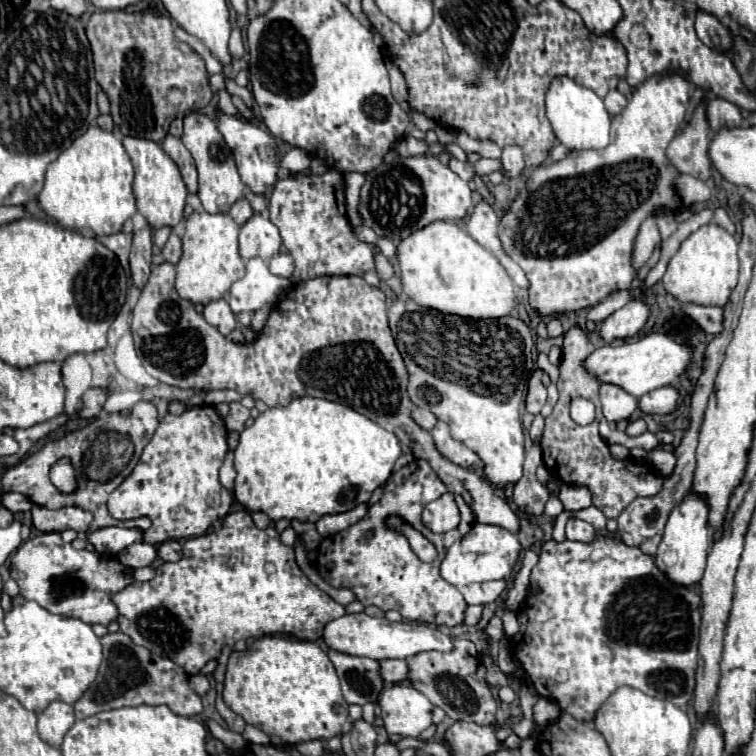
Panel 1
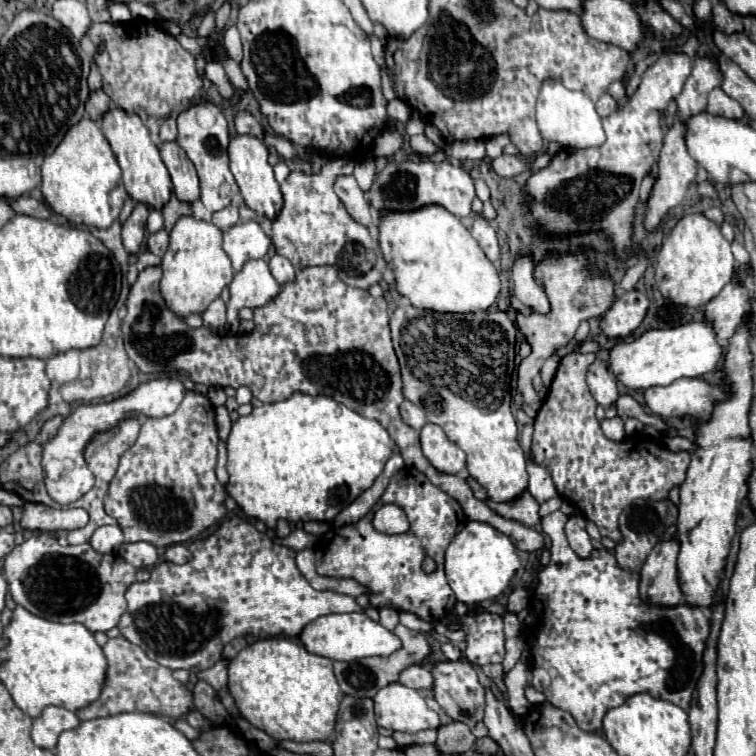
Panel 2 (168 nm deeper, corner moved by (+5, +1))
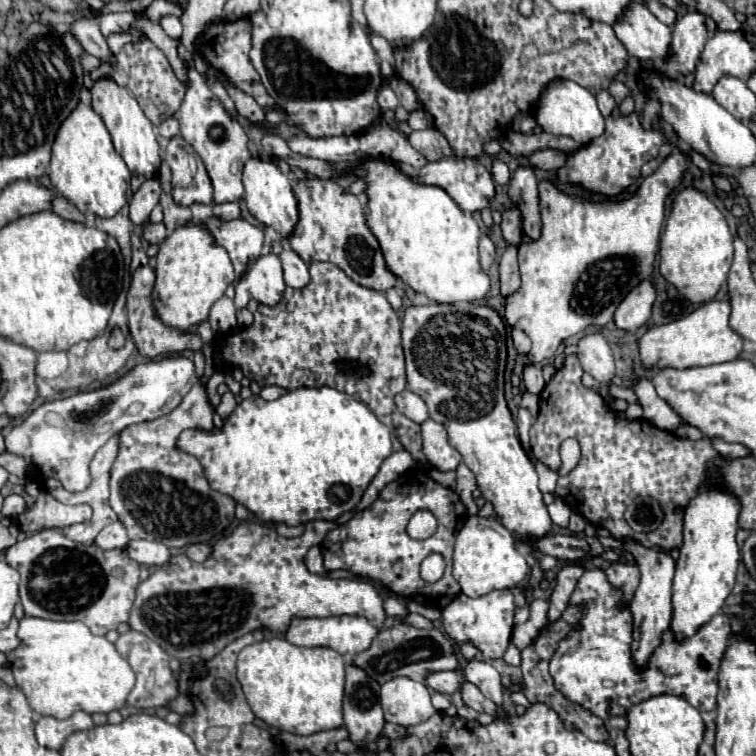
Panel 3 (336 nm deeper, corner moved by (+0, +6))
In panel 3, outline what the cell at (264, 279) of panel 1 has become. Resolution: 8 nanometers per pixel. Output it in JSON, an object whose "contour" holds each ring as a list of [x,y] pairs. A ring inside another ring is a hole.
{"contour":[[[263,255],[259,257],[253,267],[239,279],[235,307],[243,309],[251,299],[263,305],[275,305],[283,297],[285,283],[283,283],[283,269],[279,255]]]}

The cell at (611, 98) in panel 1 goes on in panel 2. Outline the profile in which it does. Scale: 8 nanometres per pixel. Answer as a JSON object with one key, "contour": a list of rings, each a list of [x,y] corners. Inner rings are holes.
{"contour":[[[610,94],[600,96],[598,102],[596,102],[596,110],[598,110],[600,116],[608,116],[608,114],[612,114],[616,108],[618,108],[618,102],[616,102]]]}

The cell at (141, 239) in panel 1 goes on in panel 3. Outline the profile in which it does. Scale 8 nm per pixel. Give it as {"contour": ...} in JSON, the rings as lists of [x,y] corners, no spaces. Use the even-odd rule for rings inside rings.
{"contour":[[[157,175],[145,179],[143,185],[133,193],[129,203],[129,217],[135,225],[141,225],[149,219],[151,209],[159,203],[159,195],[161,195],[161,181]]]}

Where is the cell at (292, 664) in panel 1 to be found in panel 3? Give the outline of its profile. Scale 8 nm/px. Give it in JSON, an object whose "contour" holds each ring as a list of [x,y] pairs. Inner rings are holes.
{"contour":[[[273,637],[261,643],[253,643],[239,653],[237,679],[243,687],[247,703],[255,717],[269,727],[289,731],[295,735],[313,735],[317,731],[337,729],[343,725],[343,685],[345,685],[345,657],[329,647],[295,647],[287,639]]]}

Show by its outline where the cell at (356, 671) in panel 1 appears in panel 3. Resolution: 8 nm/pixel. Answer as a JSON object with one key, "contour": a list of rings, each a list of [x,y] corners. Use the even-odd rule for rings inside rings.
{"contour":[[[399,623],[385,631],[379,631],[379,635],[373,639],[371,647],[367,651],[359,653],[353,659],[353,663],[359,665],[361,669],[365,669],[369,673],[369,677],[373,677],[381,685],[391,681],[397,675],[425,683],[427,675],[431,675],[435,671],[455,671],[459,665],[457,655],[455,655],[455,643],[445,633],[441,633],[439,629],[433,629],[433,631],[417,629],[407,623]]]}

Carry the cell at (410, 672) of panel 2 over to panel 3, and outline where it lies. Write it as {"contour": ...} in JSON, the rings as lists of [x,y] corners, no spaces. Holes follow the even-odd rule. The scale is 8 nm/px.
{"contour":[[[439,671],[439,673],[431,673],[425,681],[427,687],[431,687],[433,691],[439,691],[439,693],[447,693],[447,695],[453,695],[457,689],[459,689],[459,675],[457,671]]]}

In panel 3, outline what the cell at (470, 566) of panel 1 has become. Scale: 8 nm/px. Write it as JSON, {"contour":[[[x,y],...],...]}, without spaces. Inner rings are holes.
{"contour":[[[469,517],[455,541],[453,553],[453,577],[461,585],[461,591],[467,597],[481,597],[493,589],[511,589],[527,577],[529,565],[525,557],[515,547],[515,537],[495,519]]]}

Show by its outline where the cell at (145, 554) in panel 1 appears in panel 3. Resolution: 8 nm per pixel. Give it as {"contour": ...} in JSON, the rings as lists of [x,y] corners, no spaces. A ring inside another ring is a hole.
{"contour":[[[129,541],[127,543],[127,553],[131,555],[131,559],[135,559],[141,565],[147,567],[161,567],[171,559],[169,549],[159,543],[159,541]]]}

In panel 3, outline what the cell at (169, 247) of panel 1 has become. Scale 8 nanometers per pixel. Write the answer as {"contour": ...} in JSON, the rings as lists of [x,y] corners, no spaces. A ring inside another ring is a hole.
{"contour":[[[145,223],[143,227],[143,239],[149,241],[149,243],[155,243],[155,245],[161,245],[167,237],[167,231],[165,231],[165,225],[163,223]]]}

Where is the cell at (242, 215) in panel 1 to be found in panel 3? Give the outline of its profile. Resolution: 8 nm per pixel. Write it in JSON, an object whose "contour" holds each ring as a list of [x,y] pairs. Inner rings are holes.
{"contour":[[[221,203],[221,205],[213,205],[213,215],[217,215],[219,219],[225,219],[225,221],[231,221],[231,219],[239,219],[241,215],[241,209],[239,209],[239,203]]]}

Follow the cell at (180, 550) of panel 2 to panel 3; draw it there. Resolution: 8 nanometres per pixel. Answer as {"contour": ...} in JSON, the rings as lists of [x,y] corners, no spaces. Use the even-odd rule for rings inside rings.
{"contour":[[[199,543],[199,545],[189,545],[185,555],[191,559],[191,561],[205,561],[209,555],[211,555],[211,545],[205,545],[205,543]]]}

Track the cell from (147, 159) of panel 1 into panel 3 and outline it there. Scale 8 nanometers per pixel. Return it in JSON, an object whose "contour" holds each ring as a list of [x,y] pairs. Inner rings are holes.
{"contour":[[[101,77],[93,83],[91,87],[91,97],[93,97],[93,111],[103,119],[115,151],[123,157],[123,161],[127,163],[127,167],[143,177],[153,177],[157,175],[157,169],[161,165],[161,155],[159,155],[159,143],[157,137],[153,133],[153,125],[151,121],[145,117],[143,109],[139,107],[137,99],[131,95],[131,91],[127,91],[125,87],[119,87],[113,79]]]}

